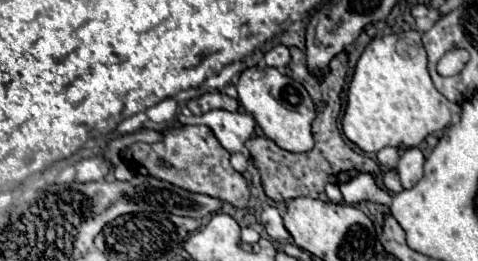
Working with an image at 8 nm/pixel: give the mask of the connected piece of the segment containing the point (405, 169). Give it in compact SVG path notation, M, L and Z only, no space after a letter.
M408 148L402 152L396 170L400 174L404 188L414 186L422 178L422 166L424 166L424 154L420 152L420 148Z

